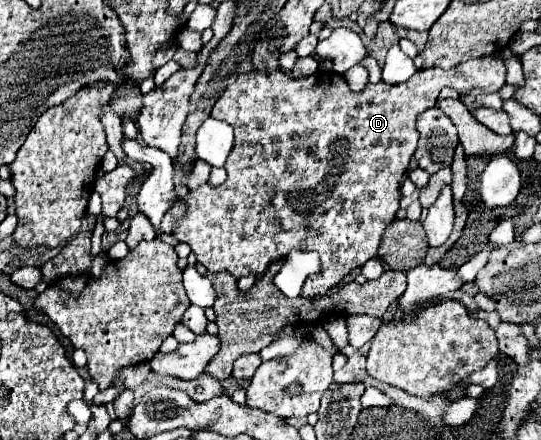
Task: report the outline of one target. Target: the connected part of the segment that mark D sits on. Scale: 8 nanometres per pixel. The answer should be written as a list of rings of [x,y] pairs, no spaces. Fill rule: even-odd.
[[[500,55],[468,59],[448,71],[422,69],[404,83],[388,85],[380,81],[366,85],[358,93],[350,91],[344,77],[334,71],[318,71],[302,79],[294,79],[282,69],[240,73],[212,109],[212,117],[230,123],[236,135],[234,149],[224,165],[228,179],[218,187],[202,185],[186,195],[188,211],[174,235],[190,245],[198,263],[208,271],[228,271],[236,279],[248,273],[262,275],[270,263],[284,259],[292,249],[316,251],[322,271],[306,278],[301,296],[324,295],[352,269],[362,267],[376,255],[384,229],[394,221],[400,207],[398,189],[418,143],[416,117],[434,107],[442,87],[452,87],[466,95],[474,89],[494,93],[504,83],[506,67]]]

